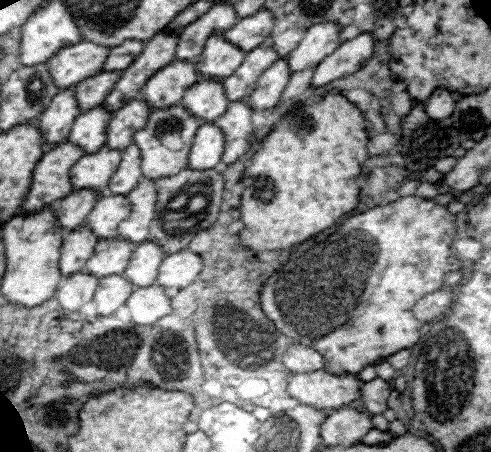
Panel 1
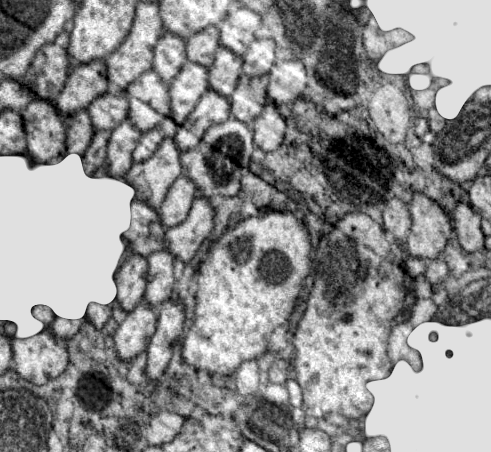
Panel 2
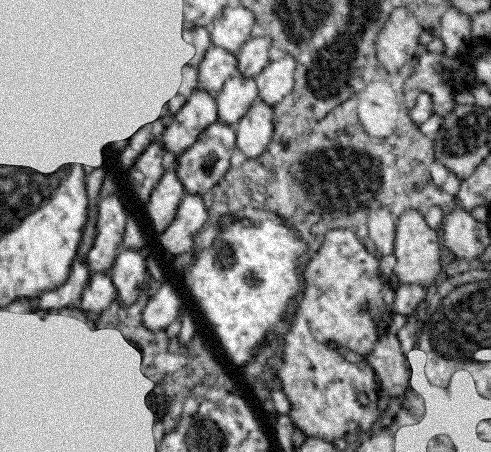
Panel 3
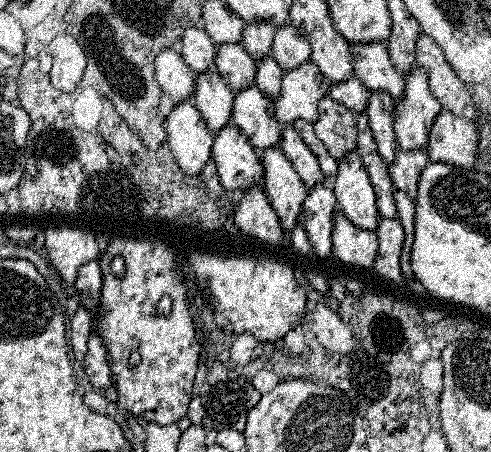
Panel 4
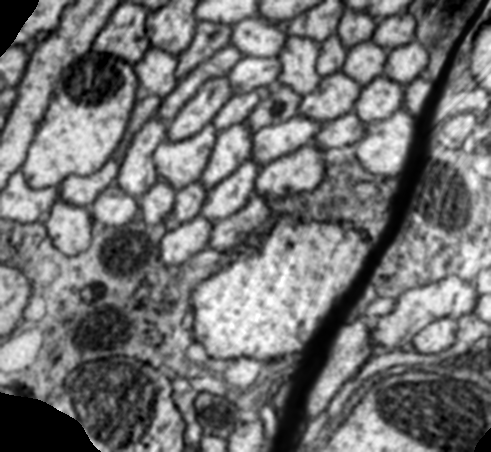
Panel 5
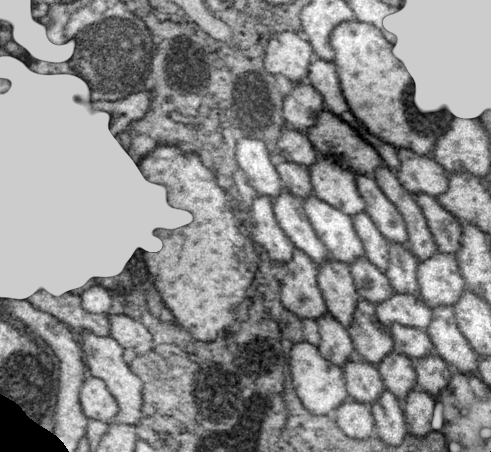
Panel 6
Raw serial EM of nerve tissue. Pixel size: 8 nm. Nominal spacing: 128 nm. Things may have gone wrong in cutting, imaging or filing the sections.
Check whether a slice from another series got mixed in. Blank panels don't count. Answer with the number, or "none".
none

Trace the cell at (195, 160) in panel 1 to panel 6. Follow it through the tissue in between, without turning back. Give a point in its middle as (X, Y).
(335, 282)

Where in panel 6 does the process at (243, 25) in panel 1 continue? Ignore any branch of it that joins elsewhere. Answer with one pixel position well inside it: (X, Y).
(294, 147)

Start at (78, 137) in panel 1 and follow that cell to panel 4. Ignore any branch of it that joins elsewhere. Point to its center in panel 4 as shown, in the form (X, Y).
(350, 94)

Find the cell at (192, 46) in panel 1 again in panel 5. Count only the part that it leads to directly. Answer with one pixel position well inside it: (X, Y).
(139, 173)

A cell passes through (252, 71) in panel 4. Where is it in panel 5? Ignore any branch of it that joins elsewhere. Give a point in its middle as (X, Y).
(366, 61)

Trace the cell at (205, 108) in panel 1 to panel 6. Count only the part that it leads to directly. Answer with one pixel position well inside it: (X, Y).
(333, 229)

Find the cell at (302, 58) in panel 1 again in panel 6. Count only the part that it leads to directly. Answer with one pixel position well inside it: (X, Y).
(251, 156)

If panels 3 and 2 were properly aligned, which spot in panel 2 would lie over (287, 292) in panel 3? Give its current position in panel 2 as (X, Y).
(307, 281)

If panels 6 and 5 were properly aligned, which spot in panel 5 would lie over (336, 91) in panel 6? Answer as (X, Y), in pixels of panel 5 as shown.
(106, 167)

